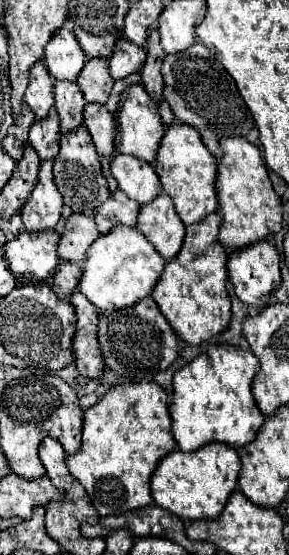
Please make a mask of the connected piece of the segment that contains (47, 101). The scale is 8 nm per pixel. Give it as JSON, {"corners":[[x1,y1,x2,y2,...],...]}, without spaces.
{"corners":[[38,61,30,71,30,85,26,89,24,101,36,113,36,119,44,119,54,105,54,79,42,61]]}

